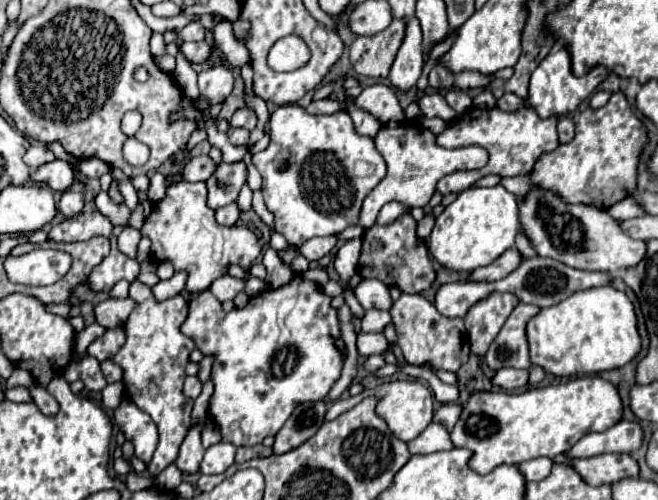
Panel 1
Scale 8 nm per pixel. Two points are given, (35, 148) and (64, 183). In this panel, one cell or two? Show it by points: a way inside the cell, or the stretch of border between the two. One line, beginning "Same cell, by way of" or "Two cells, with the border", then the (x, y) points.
Two cells, with the border (32, 171), (36, 170), (37, 168), (40, 168), (40, 165), (48, 164), (50, 163), (50, 161), (55, 161), (57, 158)

